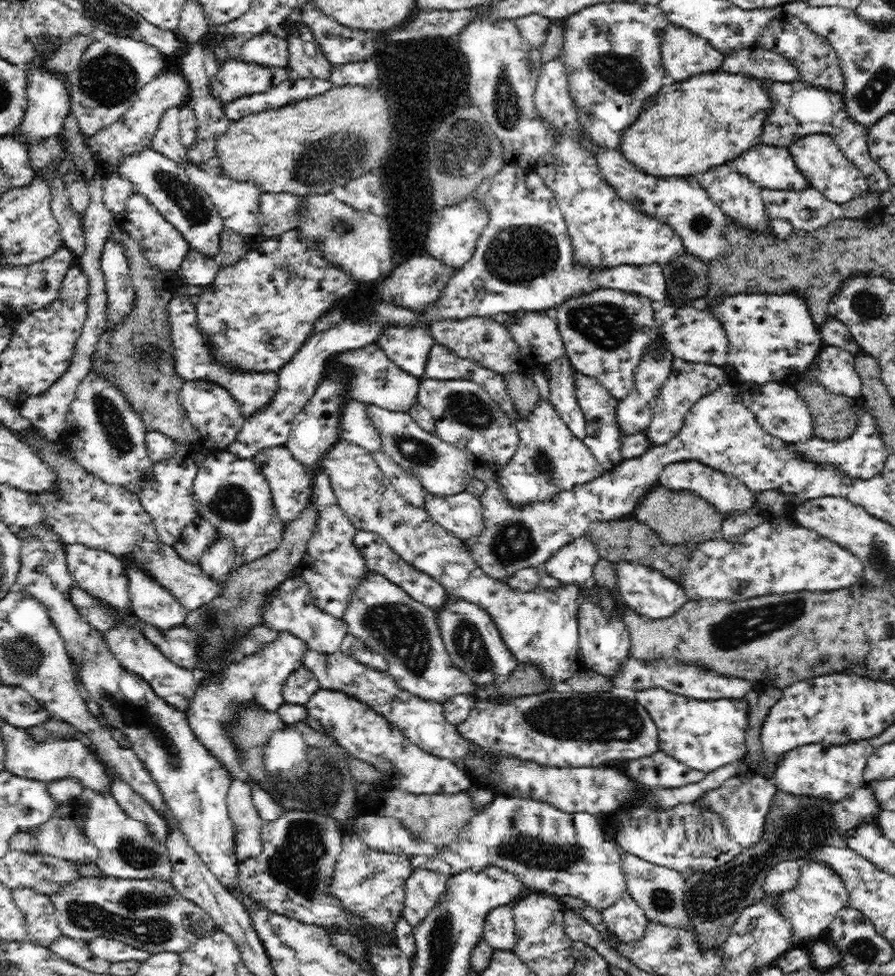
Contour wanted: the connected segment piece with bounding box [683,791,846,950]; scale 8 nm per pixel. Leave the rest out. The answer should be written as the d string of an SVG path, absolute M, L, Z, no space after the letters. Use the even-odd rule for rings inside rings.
M779 791L766 818L766 834L762 842L744 848L742 854L722 866L706 872L698 871L686 877L683 901L700 948L716 950L727 941L732 933L731 928L739 920L742 911L766 896L763 889L764 880L777 863L786 859L802 862L806 852L816 847L846 846L845 840L836 833L832 825L832 808L833 803L824 798Z

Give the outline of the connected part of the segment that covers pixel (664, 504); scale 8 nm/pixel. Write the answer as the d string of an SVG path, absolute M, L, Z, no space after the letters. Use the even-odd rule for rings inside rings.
M656 484L637 504L631 517L647 524L668 545L687 545L689 549L697 543L716 539L722 530L723 516L708 501L690 492L675 492Z

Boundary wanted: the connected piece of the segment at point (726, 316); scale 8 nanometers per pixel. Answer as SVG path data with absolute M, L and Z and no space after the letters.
M796 292L722 294L708 304L697 301L693 306L704 307L722 323L729 340L727 365L736 371L732 381L740 385L775 380L792 385L812 368L825 346L804 298Z

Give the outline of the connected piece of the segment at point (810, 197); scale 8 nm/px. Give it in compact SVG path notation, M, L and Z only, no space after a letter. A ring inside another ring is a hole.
M810 186L802 192L796 190L762 189L761 195L765 204L766 216L771 220L784 218L792 225L793 230L812 231L839 222L842 218L840 205L828 200L819 190Z

